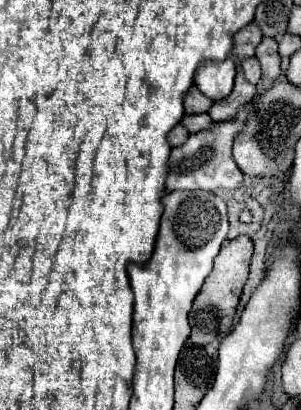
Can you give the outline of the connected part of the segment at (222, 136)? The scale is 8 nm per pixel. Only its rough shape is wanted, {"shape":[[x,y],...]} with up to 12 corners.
{"shape":[[253,104],[171,150],[167,190],[235,190],[231,146]]}

